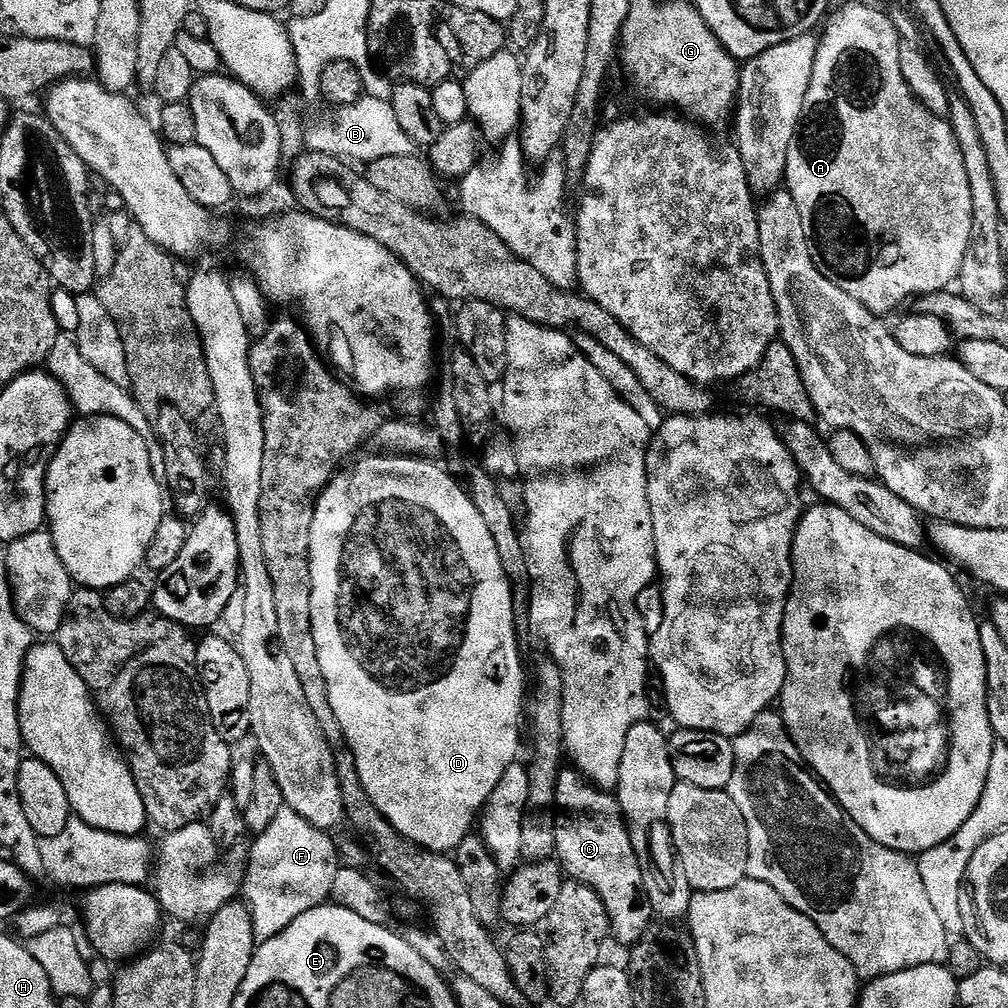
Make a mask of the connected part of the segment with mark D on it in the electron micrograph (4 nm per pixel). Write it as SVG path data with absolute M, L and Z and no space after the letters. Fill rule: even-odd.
M375 454L375 455L376 455L376 456L374 456L374 457L372 457L372 458L366 458L366 459L364 459L364 460L362 460L362 461L360 461L360 462L358 462L358 463L356 463L356 464L355 464L355 465L354 465L354 466L352 466L352 467L350 467L350 468L348 468L348 467L345 467L345 468L344 468L344 469L343 469L343 471L341 471L341 472L340 472L340 473L339 473L339 474L337 474L337 475L335 475L335 476L333 476L333 478L332 478L332 480L331 480L331 482L330 482L330 484L329 484L329 485L328 485L328 487L327 487L327 488L325 488L325 489L324 489L324 492L323 492L323 493L322 493L322 494L321 494L321 496L320 496L320 498L319 498L319 501L318 501L318 502L317 502L317 504L316 504L316 506L315 506L315 514L314 514L314 518L313 518L313 520L312 520L312 526L310 526L310 572L311 572L311 602L310 602L310 610L311 610L311 611L312 611L312 629L313 629L313 630L314 630L314 646L318 646L318 662L319 662L319 663L320 663L320 665L322 665L322 674L323 674L323 675L324 675L324 677L325 677L325 678L326 678L326 690L330 690L330 706L334 706L334 718L338 718L338 722L339 722L339 723L340 723L340 725L341 725L341 726L342 726L342 730L343 730L343 731L344 731L344 741L346 741L346 743L348 743L348 749L349 749L349 750L351 750L351 752L352 752L352 753L353 753L353 754L354 754L354 762L355 762L355 763L356 763L356 765L357 765L357 766L358 766L358 774L359 774L359 775L360 775L360 781L361 781L361 782L362 782L362 786L363 786L363 787L364 787L364 789L365 789L365 790L366 790L366 794L367 794L367 795L368 795L368 797L369 797L369 798L370 798L370 802L374 802L374 806L375 806L375 807L376 807L376 809L377 809L377 810L379 810L379 811L380 811L380 812L381 812L381 814L383 814L383 816L384 816L384 817L386 817L386 818L387 818L387 819L388 819L388 821L389 821L389 822L390 822L390 826L394 826L394 830L398 830L398 834L402 834L402 835L403 835L403 836L404 836L404 837L405 837L405 838L406 838L406 839L407 839L407 840L412 840L412 841L413 841L413 842L414 842L414 843L415 843L415 844L420 844L420 845L422 845L422 847L423 847L423 848L428 848L428 849L429 849L429 850L430 850L430 851L431 851L431 852L442 852L442 853L445 853L445 854L452 854L452 853L455 853L455 852L456 852L456 851L457 851L457 849L459 849L459 848L460 848L460 847L461 847L461 844L462 844L462 843L463 843L463 841L464 841L464 840L465 840L465 839L467 839L467 837L468 837L468 836L469 836L469 835L470 835L470 833L471 833L471 832L472 832L472 831L473 831L473 828L472 828L472 823L474 823L474 825L475 825L475 824L476 824L476 823L477 823L477 820L478 820L478 817L479 817L479 816L480 816L480 815L481 815L481 813L482 813L482 812L483 812L483 811L484 811L484 806L485 806L485 804L486 804L486 802L487 802L487 800L488 800L488 799L489 799L489 798L490 798L490 796L491 796L491 795L492 795L492 793L493 793L493 792L494 792L494 790L495 790L495 787L496 787L496 786L498 786L498 782L500 782L500 781L501 781L501 779L502 779L502 774L505 774L505 772L506 772L506 770L507 770L507 768L508 768L508 767L509 767L509 766L510 766L510 765L512 765L512 764L514 764L514 763L517 763L517 760L518 760L518 757L519 757L519 756L516 756L516 755L518 755L518 754L519 754L519 752L520 752L520 723L522 723L522 722L523 722L523 723L525 723L525 720L526 720L526 693L527 693L527 692L528 692L528 691L529 691L529 688L530 688L530 676L529 676L529 673L528 673L528 676L527 676L527 674L526 674L526 673L524 673L524 662L523 662L523 660L522 660L522 659L521 659L521 658L520 658L520 646L519 646L519 644L518 644L518 640L517 640L517 638L516 638L516 612L515 612L515 610L514 610L514 609L512 609L512 591L514 591L514 585L513 585L513 583L512 583L512 581L511 581L511 580L509 580L509 579L508 579L508 575L506 575L506 574L505 574L505 572L504 572L504 568L503 568L503 567L502 567L502 566L501 566L501 556L500 556L500 555L499 555L499 554L498 554L498 548L497 548L497 543L496 543L496 541L495 541L495 540L494 540L494 538L493 538L493 535L492 535L492 533L491 533L491 532L490 532L490 526L489 526L489 525L488 525L488 523L487 523L487 522L486 522L486 518L482 518L482 514L480 514L480 513L479 513L479 512L478 512L478 506L476 506L476 505L475 505L475 504L474 504L474 502L473 502L473 501L472 501L472 497L471 497L471 496L469 496L469 495L468 495L468 493L467 493L467 491L466 491L466 490L465 490L465 487L464 487L464 486L463 486L463 483L462 483L462 482L461 482L461 481L460 481L460 480L459 480L459 479L458 479L458 478L457 478L457 477L456 477L456 476L455 476L455 475L452 475L452 474L450 474L450 472L448 472L448 470L447 470L447 469L444 469L444 468L443 468L443 467L442 467L442 466L441 466L441 465L440 465L440 467L439 467L439 466L438 466L438 465L439 465L439 463L436 463L436 462L435 462L435 461L427 461L427 460L421 460L421 459L420 459L420 458L419 458L419 457L408 457L408 456L397 456L397 455L395 455L395 454ZM339 492L344 492L344 500L342 500L342 499L340 499L340 496L339 496ZM472 594L476 594L476 616L472 616ZM430 608L436 608L436 612L446 612L446 644L448 644L448 646L450 646L450 648L448 648L448 646L446 646L446 650L454 650L454 652L452 652L452 658L450 658L450 660L452 660L452 662L448 662L448 664L450 664L450 668L448 668L448 670L446 670L446 672L448 672L448 674L447 674L447 677L446 677L446 678L445 678L445 679L441 679L441 680L439 680L439 681L436 681L436 680L434 680L434 679L433 679L433 677L432 677L432 675L431 675L431 674L430 674L430 668L428 668L428 669L426 669L426 670L424 670L424 666L428 666L428 665L427 665L427 664L424 664L424 662L427 662L427 660L424 660L424 650L420 650L420 648L427 648L427 646L428 646L428 640L426 640L426 636L424 636L424 638L422 638L422 636L418 636L418 634L416 634L416 632L428 632L428 610L430 610ZM493 620L494 620L494 621L495 621L495 628L496 628L496 629L497 629L497 632L496 632L496 635L495 635L495 637L494 637L494 639L492 639L492 637L491 637L491 636L476 636L476 628L480 628L480 632L484 632L484 628L488 628L488 624L492 624L492 621L493 621Z

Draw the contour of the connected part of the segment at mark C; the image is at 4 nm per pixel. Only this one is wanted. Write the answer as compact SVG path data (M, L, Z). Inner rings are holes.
M566 766L556 780L554 804L558 806L554 850L561 869L571 879L595 890L608 912L613 937L616 935L624 944L639 945L654 922L654 913L642 897L643 874L618 798L589 784L575 767Z

